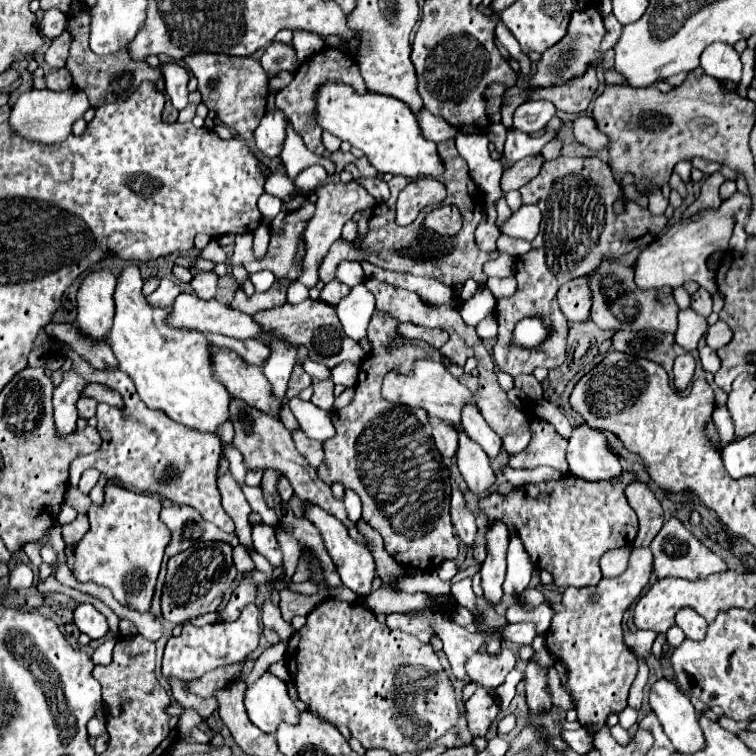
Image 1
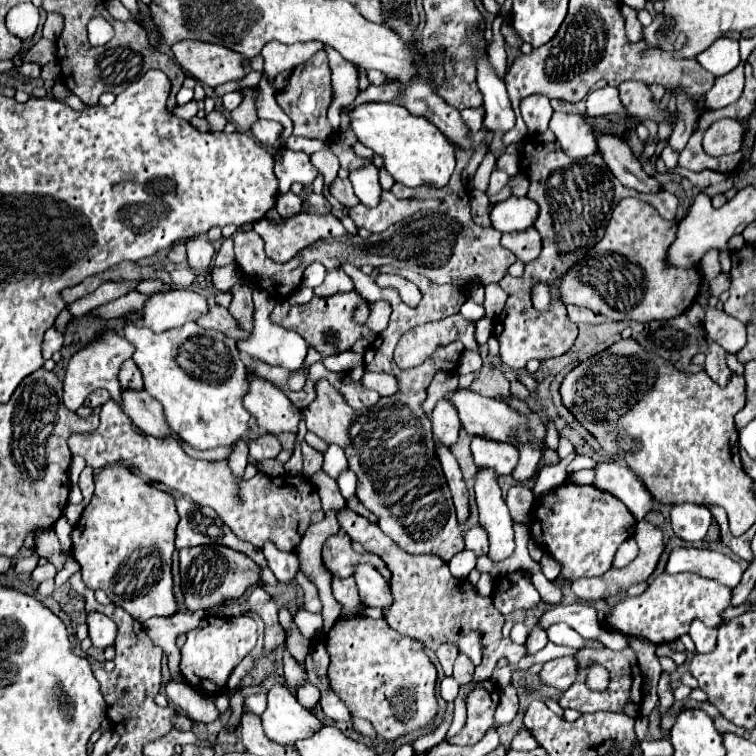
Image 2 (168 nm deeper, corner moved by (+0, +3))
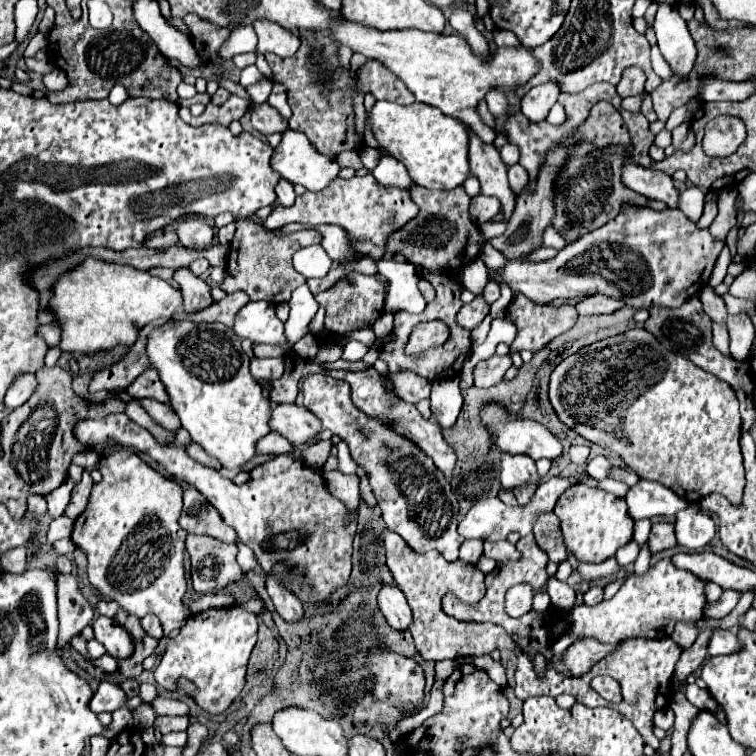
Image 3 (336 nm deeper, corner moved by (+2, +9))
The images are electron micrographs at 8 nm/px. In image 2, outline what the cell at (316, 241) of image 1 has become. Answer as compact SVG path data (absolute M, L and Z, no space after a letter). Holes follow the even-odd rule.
M336 178L336 180L330 184L328 192L330 192L330 196L332 196L334 200L338 200L344 208L352 208L352 206L356 206L356 204L360 202L360 200L356 198L356 194L354 194L354 190L352 190L352 184L350 184L348 180Z

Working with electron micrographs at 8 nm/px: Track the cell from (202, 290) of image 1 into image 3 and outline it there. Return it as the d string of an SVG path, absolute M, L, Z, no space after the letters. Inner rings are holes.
M184 218L176 234L180 238L180 244L186 248L204 248L212 244L214 238L214 228L204 220L204 218Z

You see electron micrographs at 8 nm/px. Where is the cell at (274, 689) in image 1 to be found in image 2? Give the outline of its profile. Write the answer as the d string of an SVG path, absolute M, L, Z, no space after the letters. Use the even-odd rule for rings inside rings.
M274 684L270 690L268 690L268 706L266 710L260 714L260 720L262 720L262 728L266 732L266 736L278 744L284 744L284 746L292 746L296 740L302 740L302 738L308 738L312 736L316 730L322 728L322 722L312 714L308 712L306 708L302 708L298 704L298 700L286 690L284 684Z

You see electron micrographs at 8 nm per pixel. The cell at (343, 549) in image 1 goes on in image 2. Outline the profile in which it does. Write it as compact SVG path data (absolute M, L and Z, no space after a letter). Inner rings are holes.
M356 564L352 576L356 580L362 604L378 606L378 608L388 608L388 604L392 604L390 584L382 578L382 574L374 566Z

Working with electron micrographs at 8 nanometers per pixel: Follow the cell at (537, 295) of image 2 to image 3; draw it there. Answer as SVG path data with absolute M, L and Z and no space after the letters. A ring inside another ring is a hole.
M624 206L618 218L610 220L602 230L588 232L568 244L556 258L544 262L506 262L500 270L488 270L488 282L506 282L514 292L524 294L536 304L582 294L606 294L634 308L676 308L708 284L724 244L724 240L714 238L708 230L700 230L680 210L666 208L656 212L652 208L636 210L634 206Z

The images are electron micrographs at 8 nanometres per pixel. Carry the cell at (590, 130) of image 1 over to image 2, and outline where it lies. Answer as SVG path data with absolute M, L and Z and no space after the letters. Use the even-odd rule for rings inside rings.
M600 134L596 136L596 144L600 148L604 162L624 186L636 188L638 192L660 192L660 184L642 170L640 160L630 152L630 148L620 138Z

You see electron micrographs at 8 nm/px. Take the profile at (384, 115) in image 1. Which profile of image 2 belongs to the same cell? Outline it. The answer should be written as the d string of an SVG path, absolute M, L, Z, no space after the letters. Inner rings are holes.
M366 102L354 106L354 110L350 110L350 130L364 146L382 156L384 168L396 182L404 186L432 184L440 188L448 184L454 172L456 160L452 142L432 122L412 116L404 106L386 102Z

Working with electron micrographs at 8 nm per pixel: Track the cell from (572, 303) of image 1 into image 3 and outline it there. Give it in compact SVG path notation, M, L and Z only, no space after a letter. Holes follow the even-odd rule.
M590 296L586 298L584 302L580 302L576 306L578 314L580 316L592 316L592 314L610 314L610 312L616 312L622 308L622 302L618 302L616 298L610 298L610 296Z

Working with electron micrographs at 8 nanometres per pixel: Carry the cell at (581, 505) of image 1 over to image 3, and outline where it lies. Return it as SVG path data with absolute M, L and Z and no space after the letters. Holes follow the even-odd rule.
M584 484L570 486L558 498L554 512L562 522L566 548L576 556L578 562L602 562L614 556L616 550L626 546L626 542L630 542L634 536L634 520L628 516L626 500L600 488L590 488Z

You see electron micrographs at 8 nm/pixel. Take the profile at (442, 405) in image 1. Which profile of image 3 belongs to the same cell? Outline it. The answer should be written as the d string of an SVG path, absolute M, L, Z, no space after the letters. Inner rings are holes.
M492 402L492 404L484 404L480 410L480 420L482 424L492 432L492 438L496 440L496 444L500 446L502 452L506 454L528 454L532 460L540 460L540 458L548 458L548 460L558 460L564 452L562 444L556 440L556 436L542 424L528 420L528 418L514 418L514 414L510 414L502 404Z

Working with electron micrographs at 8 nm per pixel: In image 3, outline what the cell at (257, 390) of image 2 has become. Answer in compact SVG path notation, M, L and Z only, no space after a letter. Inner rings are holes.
M296 404L276 406L272 410L270 426L294 446L304 446L322 432L322 424L318 422L318 418L310 414L310 410Z

